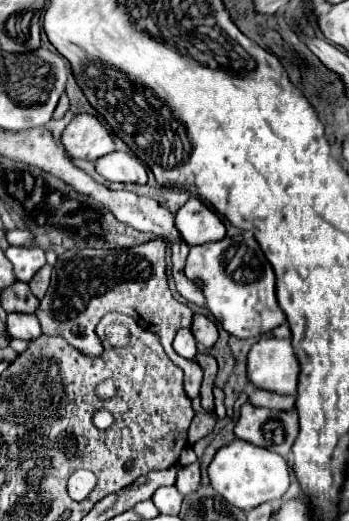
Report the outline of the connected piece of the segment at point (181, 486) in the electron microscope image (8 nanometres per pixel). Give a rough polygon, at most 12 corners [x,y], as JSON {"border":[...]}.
{"border":[[199,461],[179,469],[175,487],[189,495],[199,487]]}

